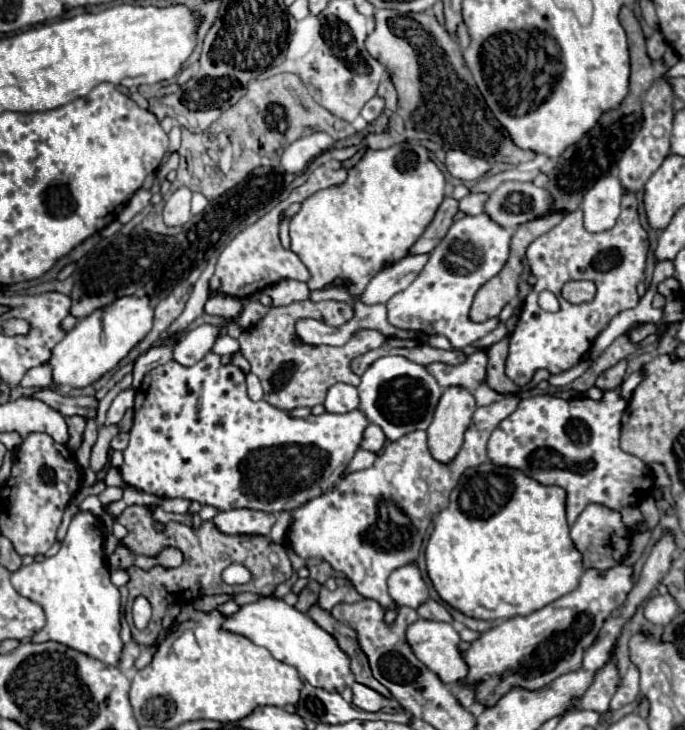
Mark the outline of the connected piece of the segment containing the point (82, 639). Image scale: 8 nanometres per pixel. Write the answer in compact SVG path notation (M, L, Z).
M78 511L72 517L60 551L42 563L20 567L12 573L12 585L22 597L42 605L46 613L44 629L32 641L58 641L106 665L118 665L124 645L120 639L120 593L110 583L102 539L102 521L90 511Z

